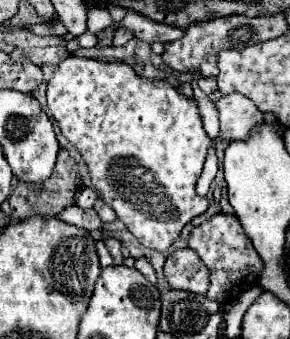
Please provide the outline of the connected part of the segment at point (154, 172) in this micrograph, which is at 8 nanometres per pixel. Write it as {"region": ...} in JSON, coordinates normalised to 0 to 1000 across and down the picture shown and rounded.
{"region":[[[262,162],[200,186],[179,233],[166,239],[159,286],[166,322],[200,357],[207,386],[297,475],[317,546],[345,569],[352,593],[400,622],[407,646],[497,729],[538,740],[572,740],[628,670],[710,622],[717,587],[676,569],[676,534],[697,516],[717,445],[731,434],[745,440],[759,410],[779,422],[848,410],[910,357],[903,333],[855,286],[821,274],[772,280],[752,292],[759,392],[752,410],[724,410],[676,292],[648,292],[593,245],[483,227],[441,186],[359,186]]]}

